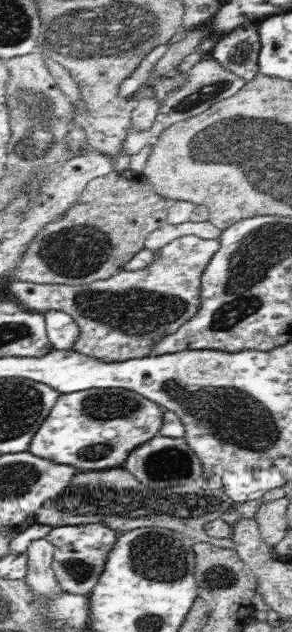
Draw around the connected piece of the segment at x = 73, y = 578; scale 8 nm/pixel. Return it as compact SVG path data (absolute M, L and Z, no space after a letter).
M101 522L52 527L45 539L54 545L51 567L61 590L68 594L90 595L92 588L96 586L96 582L104 572L108 552L116 544L120 533Z

